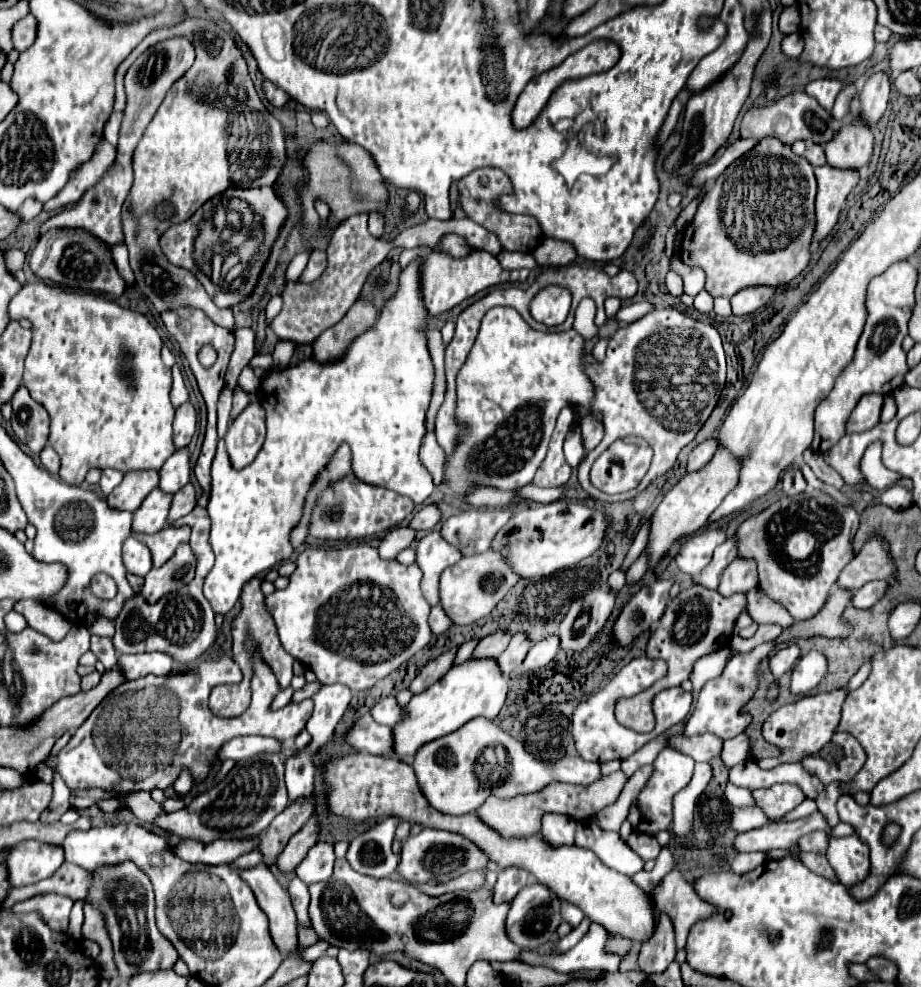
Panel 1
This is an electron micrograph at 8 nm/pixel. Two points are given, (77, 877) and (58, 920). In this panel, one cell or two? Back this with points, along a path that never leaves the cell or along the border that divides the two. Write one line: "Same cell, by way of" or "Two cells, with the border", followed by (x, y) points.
Two cells, with the border (12, 911), (15, 904), (39, 894), (57, 893), (68, 896), (74, 901)

